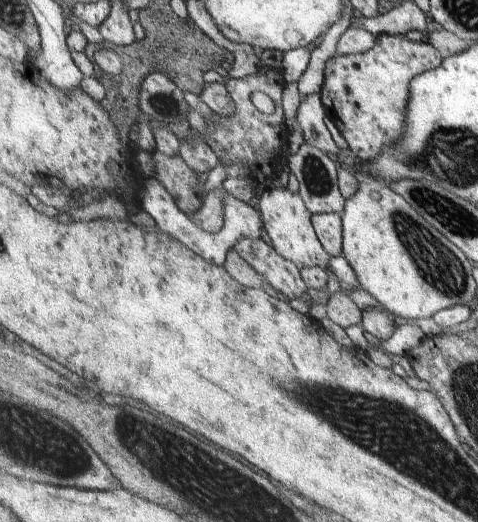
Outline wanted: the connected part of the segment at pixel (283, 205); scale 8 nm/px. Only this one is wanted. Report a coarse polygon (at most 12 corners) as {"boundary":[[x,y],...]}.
{"boundary":[[265,188],[260,214],[272,245],[301,268],[332,255],[299,191]]}

